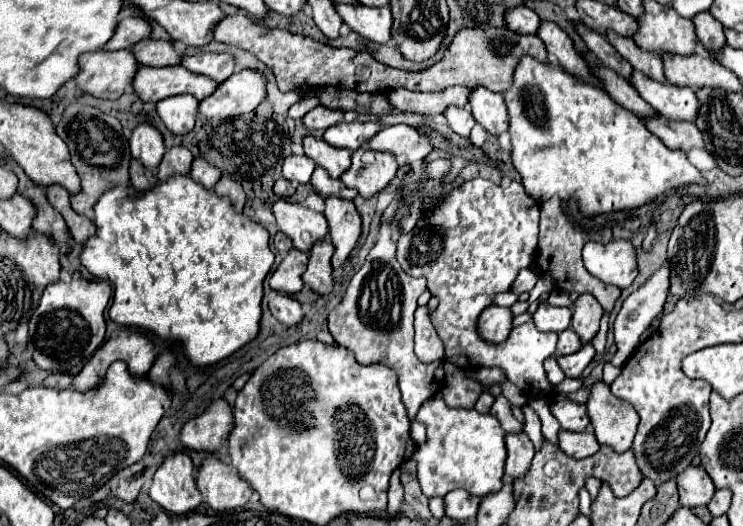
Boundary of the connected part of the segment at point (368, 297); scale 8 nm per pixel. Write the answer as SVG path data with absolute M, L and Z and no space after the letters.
M397 193L381 219L379 241L367 255L363 267L353 275L343 301L329 313L329 331L333 339L355 353L355 359L363 365L387 365L395 371L403 405L413 419L417 409L443 385L443 361L433 365L421 363L413 353L413 313L417 309L417 297L427 289L425 279L409 277L395 259L395 239L389 231L389 219L397 215Z

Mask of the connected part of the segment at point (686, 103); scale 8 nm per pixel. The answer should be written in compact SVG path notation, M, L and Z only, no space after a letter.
M633 71L631 79L637 93L669 121L689 121L697 119L697 95L689 87L675 87L671 83L657 83L639 71Z

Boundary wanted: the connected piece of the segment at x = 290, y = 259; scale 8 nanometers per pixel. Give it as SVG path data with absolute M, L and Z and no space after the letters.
M291 249L281 265L275 269L275 273L269 279L269 285L285 295L295 295L303 289L301 275L305 273L307 267L307 253L301 253L297 249Z

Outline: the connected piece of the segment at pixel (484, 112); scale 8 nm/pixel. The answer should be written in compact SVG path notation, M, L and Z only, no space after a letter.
M477 87L471 91L469 105L475 121L483 125L489 131L489 135L499 137L501 133L507 131L509 117L507 117L505 99L501 93L493 93L493 91L487 91L485 87Z

